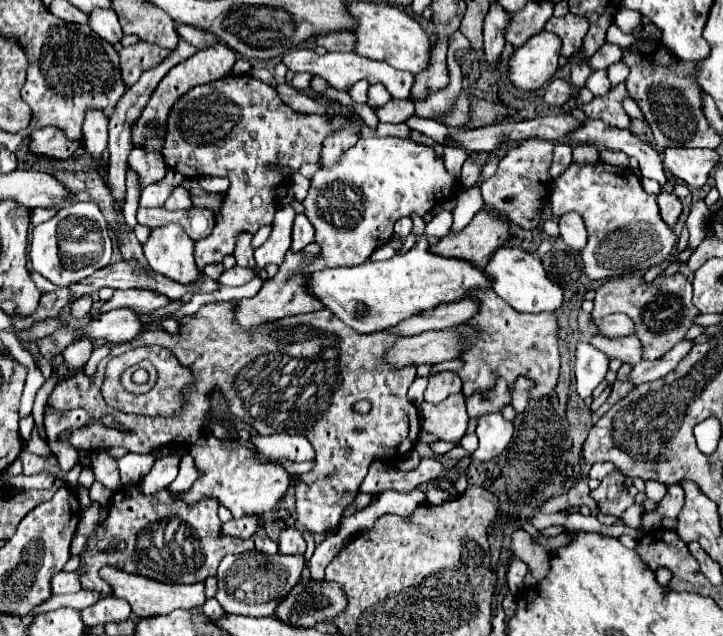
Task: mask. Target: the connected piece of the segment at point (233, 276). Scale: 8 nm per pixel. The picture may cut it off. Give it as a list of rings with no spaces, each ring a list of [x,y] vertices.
[[[236,265],[220,276],[219,283],[227,286],[242,286],[256,276],[254,270]]]

